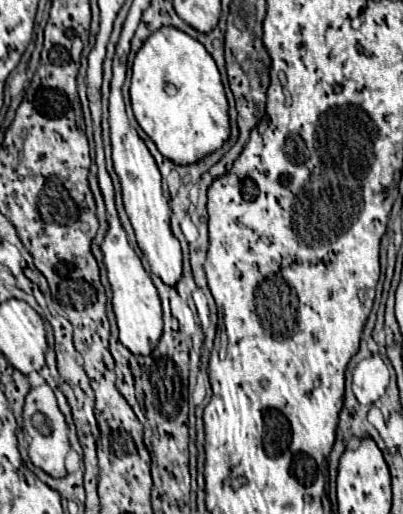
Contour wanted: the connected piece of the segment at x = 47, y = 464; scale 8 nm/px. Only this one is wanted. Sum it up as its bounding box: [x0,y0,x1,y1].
[23,384,69,478]

